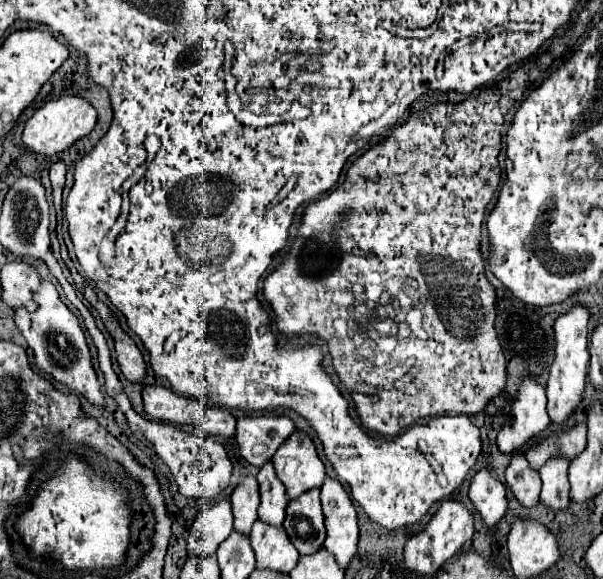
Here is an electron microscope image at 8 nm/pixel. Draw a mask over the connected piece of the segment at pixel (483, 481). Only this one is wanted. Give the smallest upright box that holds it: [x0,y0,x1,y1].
[468,469,508,531]

